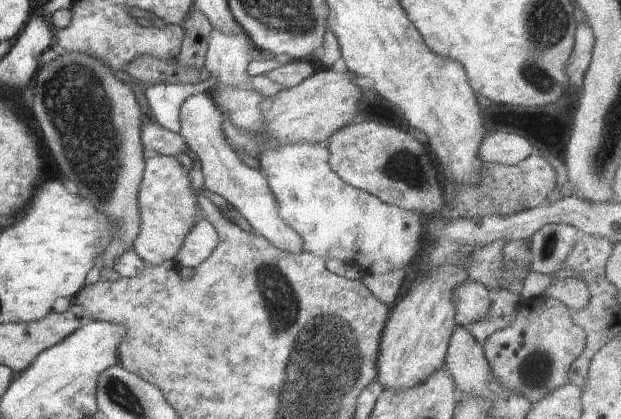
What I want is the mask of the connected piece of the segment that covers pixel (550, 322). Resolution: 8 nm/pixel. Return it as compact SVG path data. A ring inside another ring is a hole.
M545 295L523 300L511 325L491 334L482 344L486 360L508 389L536 402L568 381L572 363L586 346L586 335L570 316L569 307Z

